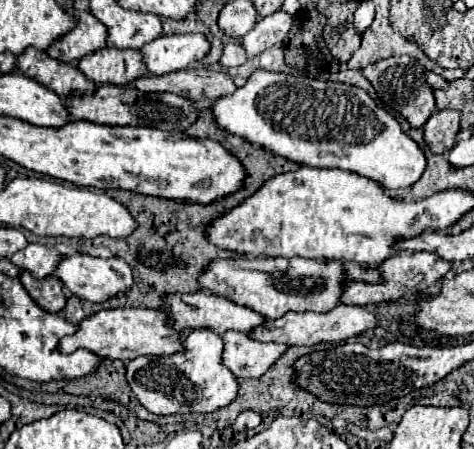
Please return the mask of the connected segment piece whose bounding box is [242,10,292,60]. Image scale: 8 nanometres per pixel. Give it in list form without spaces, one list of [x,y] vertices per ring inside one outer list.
[[[282,10],[258,20],[256,26],[248,34],[242,36],[242,46],[246,50],[248,60],[258,56],[266,48],[282,46],[290,28],[292,28],[292,16]]]

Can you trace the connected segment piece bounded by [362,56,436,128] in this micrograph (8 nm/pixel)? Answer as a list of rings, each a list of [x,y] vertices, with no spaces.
[[[408,56],[388,58],[384,62],[376,62],[372,66],[366,66],[362,70],[362,74],[364,74],[364,78],[370,80],[370,84],[376,90],[378,98],[388,108],[392,108],[394,112],[398,112],[400,116],[404,116],[412,128],[422,128],[424,122],[430,118],[430,114],[436,108],[436,104],[434,104],[434,92],[426,84],[424,66],[420,66],[418,62],[412,62],[412,58],[408,58]]]

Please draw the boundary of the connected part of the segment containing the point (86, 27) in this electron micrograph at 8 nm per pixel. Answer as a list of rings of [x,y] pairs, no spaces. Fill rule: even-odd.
[[[70,8],[66,12],[76,20],[76,26],[60,36],[54,44],[50,44],[46,54],[66,64],[76,64],[84,54],[92,54],[104,48],[108,34],[106,26],[100,24],[88,10]]]

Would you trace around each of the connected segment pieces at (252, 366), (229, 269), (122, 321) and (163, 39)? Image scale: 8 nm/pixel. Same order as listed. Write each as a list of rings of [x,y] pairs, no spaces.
[[[228,330],[222,334],[224,352],[222,364],[234,374],[236,380],[244,378],[260,378],[280,358],[280,354],[288,348],[284,344],[264,344],[248,338],[244,332]]]
[[[238,256],[238,258],[214,258],[198,276],[202,288],[216,296],[226,296],[228,300],[252,308],[266,320],[276,320],[288,310],[296,312],[328,312],[332,310],[342,294],[342,282],[346,278],[380,282],[380,272],[374,266],[360,266],[354,262],[320,262],[308,258],[266,258],[266,256]]]
[[[110,308],[110,310],[100,310],[96,314],[86,316],[80,324],[78,330],[72,336],[64,336],[58,342],[58,350],[62,354],[72,354],[80,348],[102,356],[110,360],[122,360],[128,362],[136,356],[144,354],[174,354],[180,350],[180,332],[172,330],[168,324],[172,320],[162,312],[162,310],[150,310],[150,308]]]
[[[204,34],[160,36],[140,48],[142,62],[150,74],[168,74],[200,60],[210,50]]]

